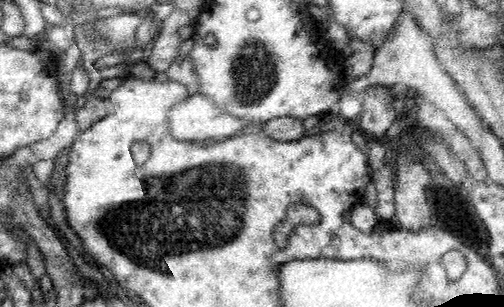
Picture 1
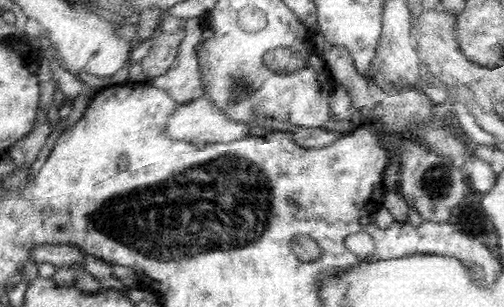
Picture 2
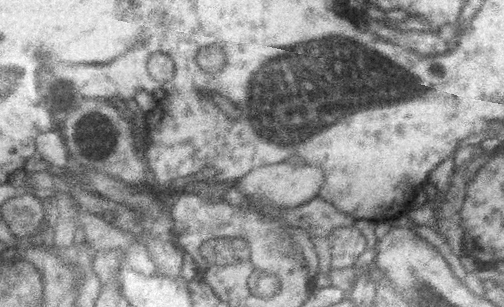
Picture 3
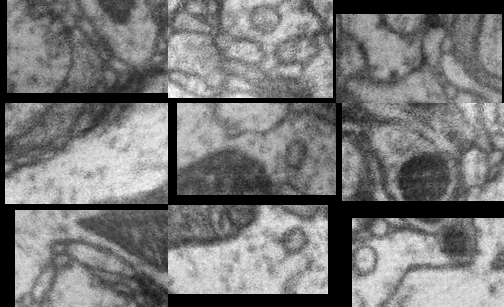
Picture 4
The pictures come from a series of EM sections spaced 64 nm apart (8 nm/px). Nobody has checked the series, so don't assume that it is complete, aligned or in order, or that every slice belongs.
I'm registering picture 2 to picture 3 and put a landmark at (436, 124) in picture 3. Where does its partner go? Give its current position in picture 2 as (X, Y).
(62, 184)

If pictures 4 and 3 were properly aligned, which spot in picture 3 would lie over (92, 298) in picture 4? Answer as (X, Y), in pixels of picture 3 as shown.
(417, 1)

